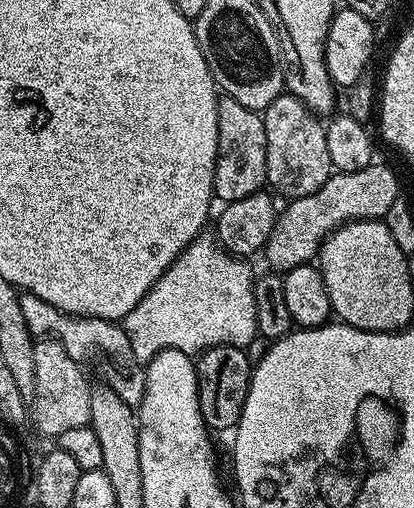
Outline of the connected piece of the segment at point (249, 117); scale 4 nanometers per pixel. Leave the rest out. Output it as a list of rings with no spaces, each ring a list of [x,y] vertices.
[[[224,96],[217,99],[218,106],[218,158],[214,166],[215,199],[220,202],[246,198],[261,191],[268,184],[266,174],[266,126],[261,113],[234,102]]]

